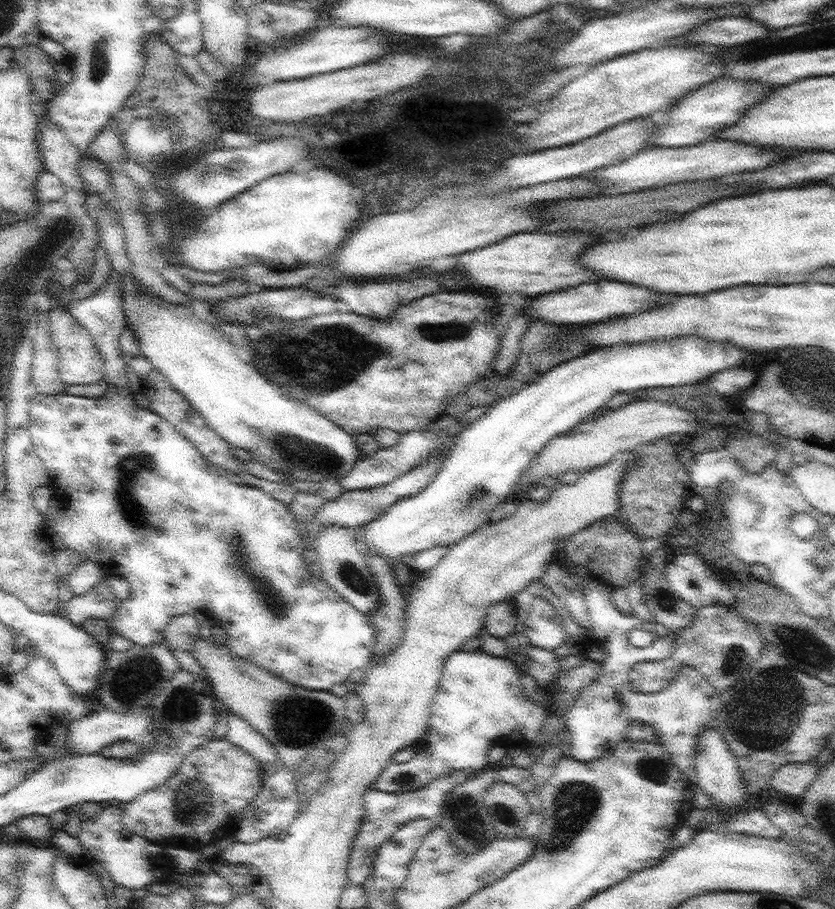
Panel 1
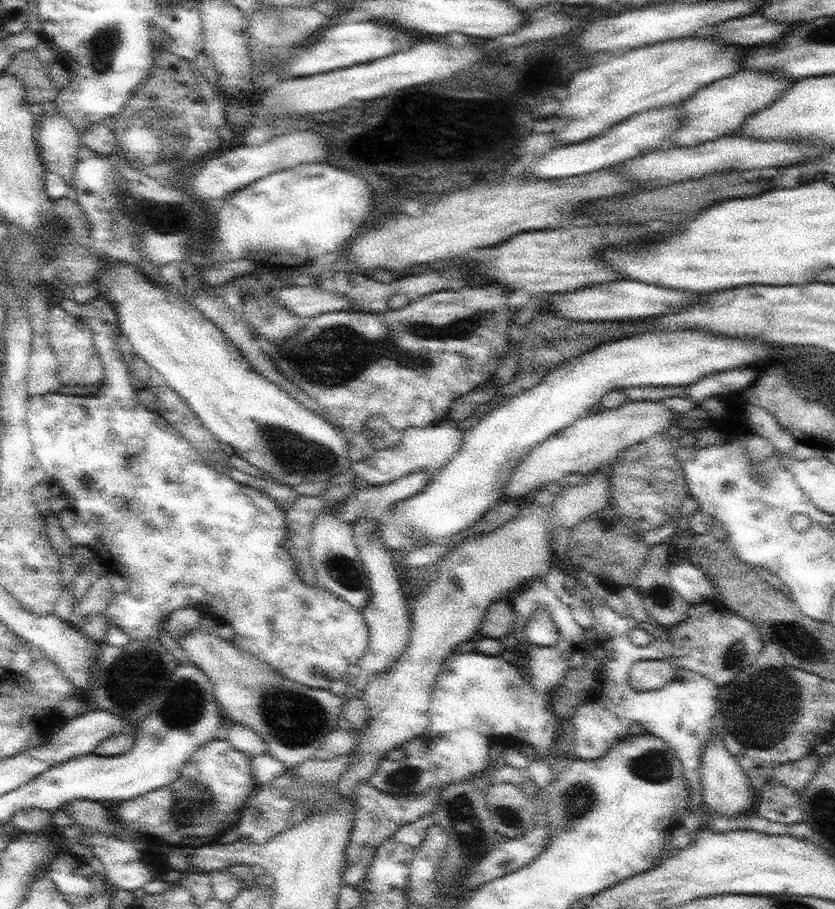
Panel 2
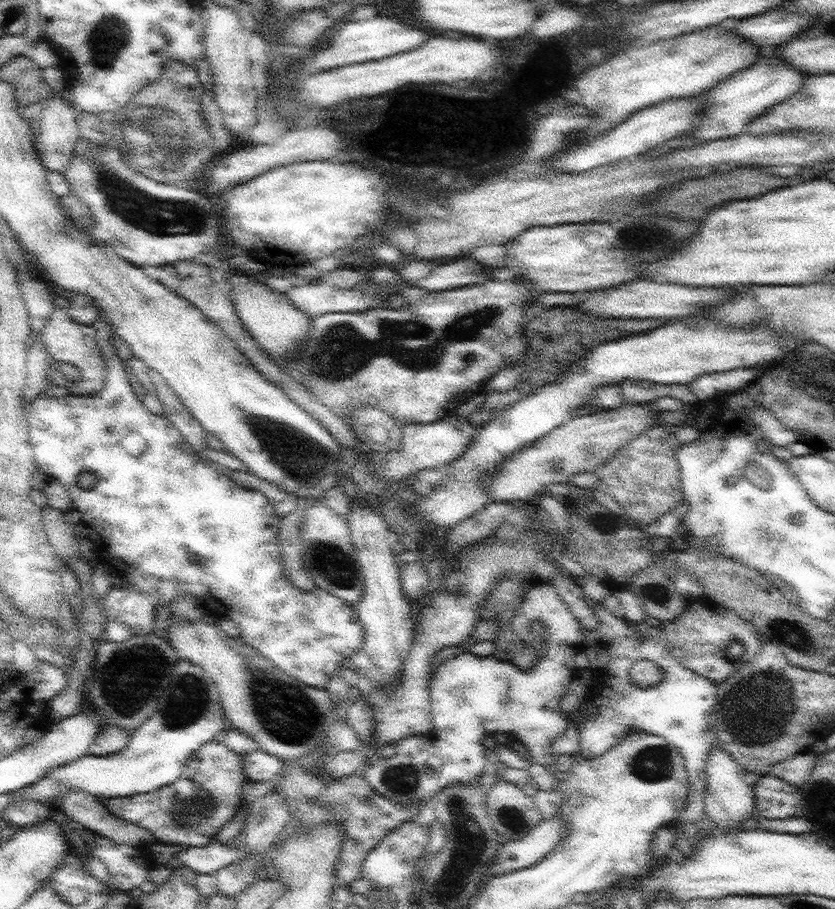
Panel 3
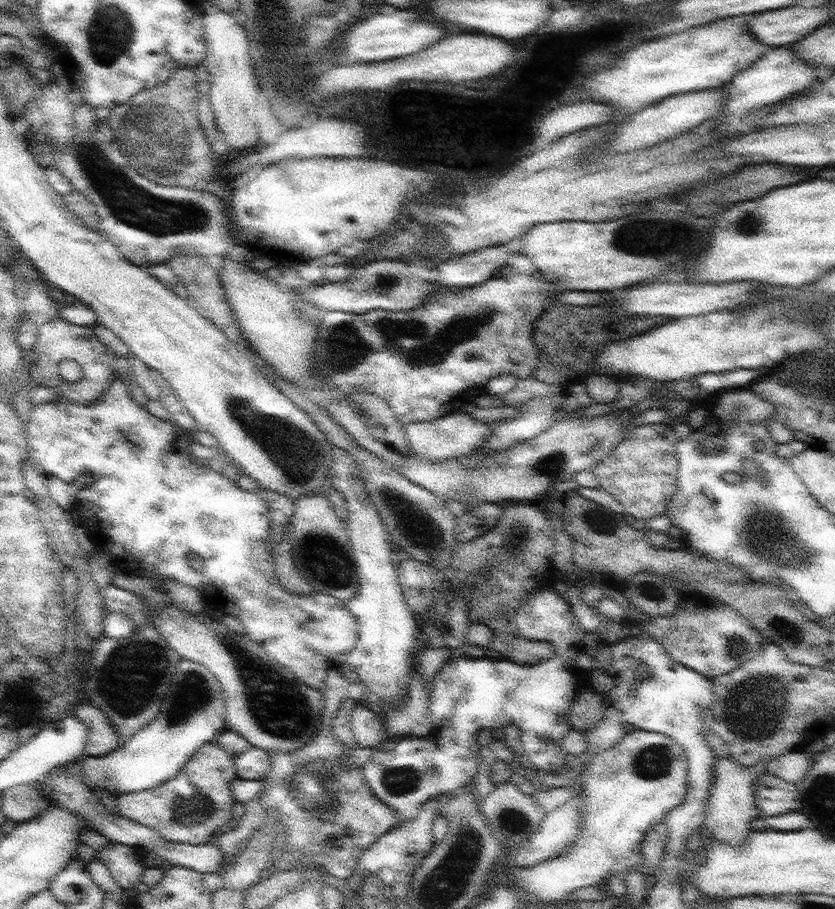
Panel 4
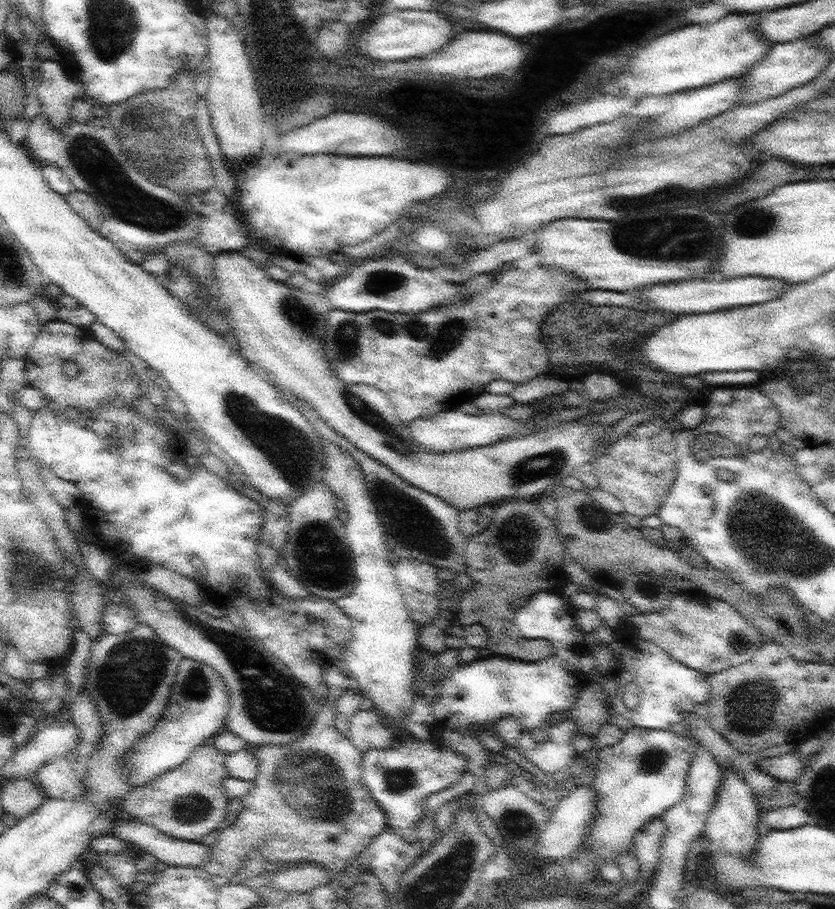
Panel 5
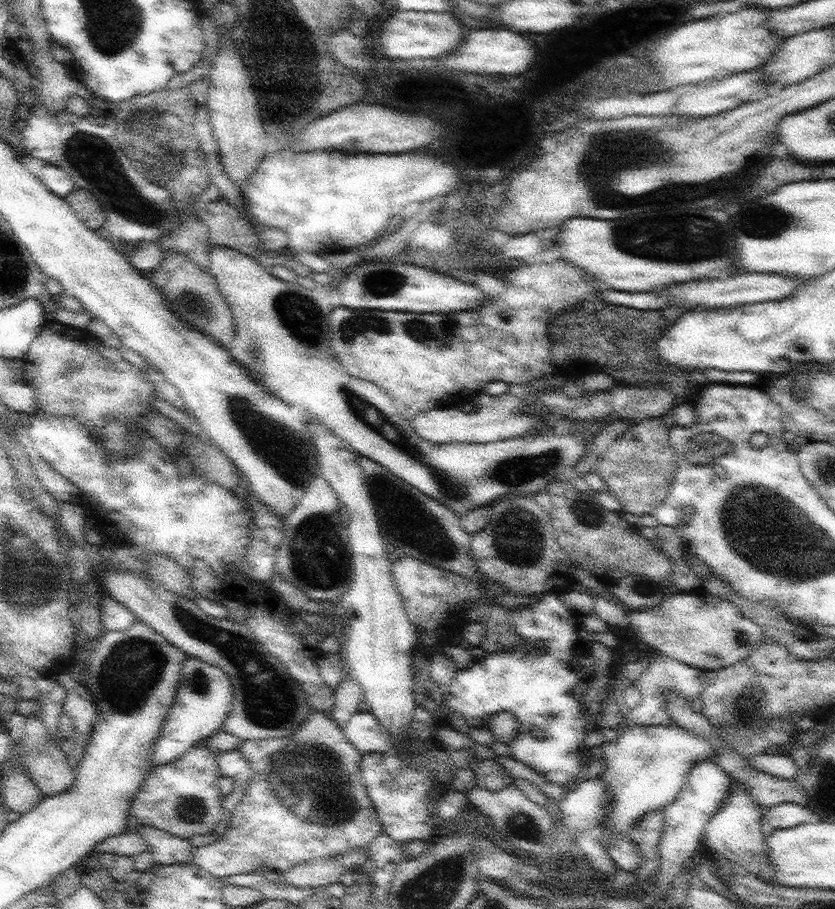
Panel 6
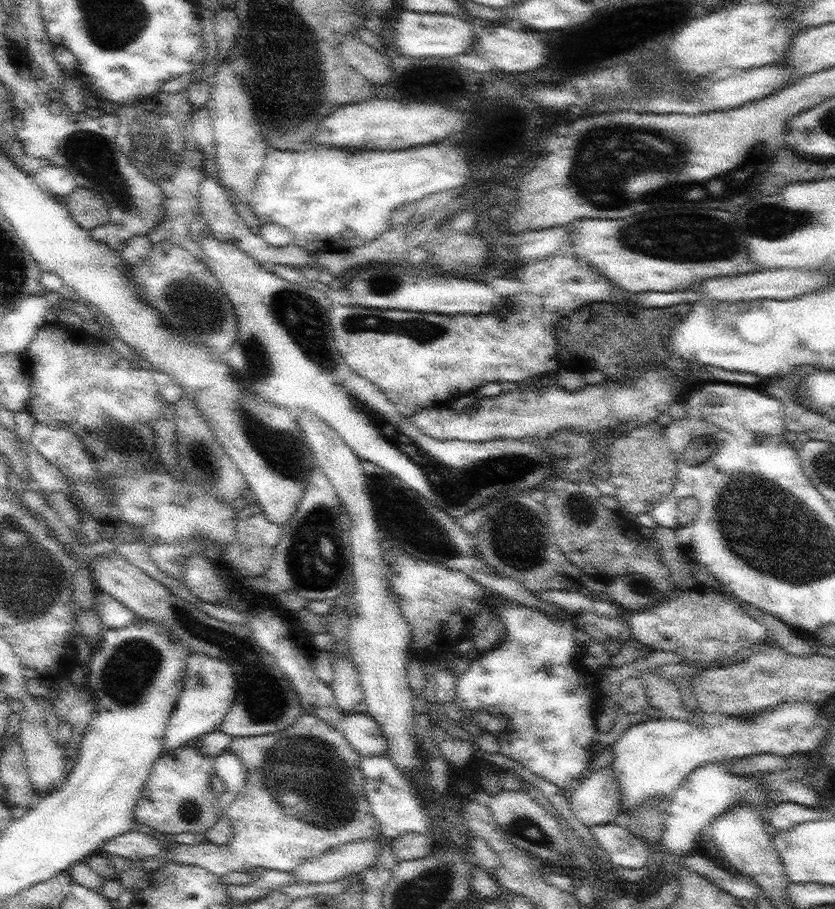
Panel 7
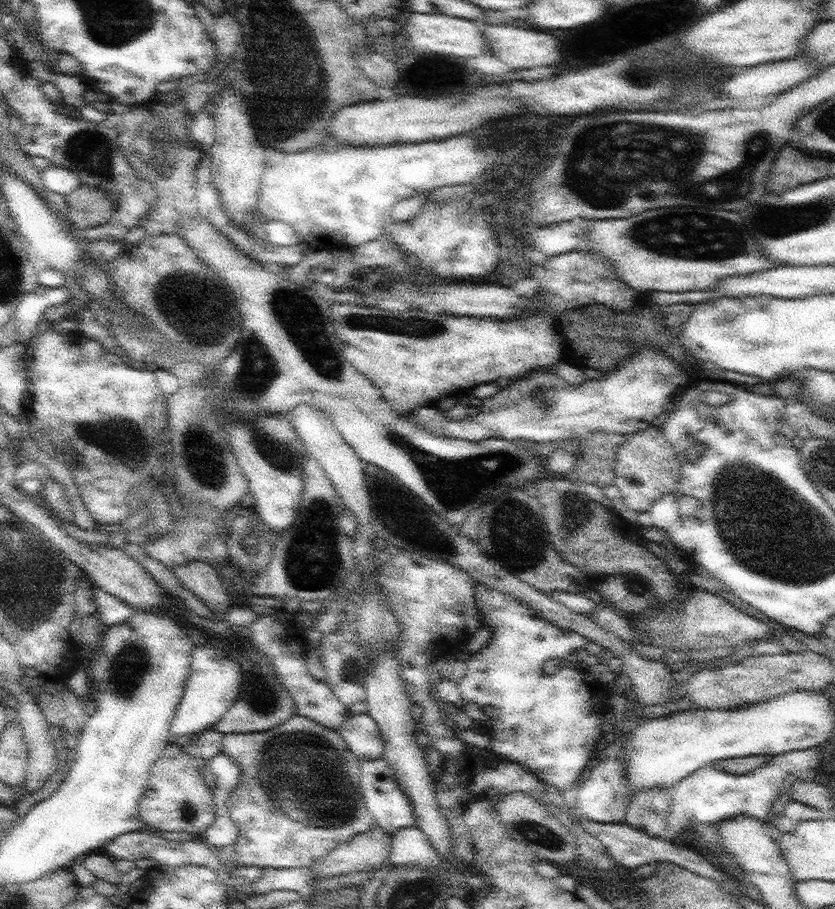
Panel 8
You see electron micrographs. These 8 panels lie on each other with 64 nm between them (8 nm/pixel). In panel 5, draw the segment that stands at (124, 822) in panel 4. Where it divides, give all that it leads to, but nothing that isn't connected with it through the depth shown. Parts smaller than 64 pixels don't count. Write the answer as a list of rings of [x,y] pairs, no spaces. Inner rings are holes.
[[[66,755],[42,765],[35,774],[35,781],[47,793],[48,798],[75,799],[85,793],[83,778],[76,774]],[[117,820],[111,834],[133,842],[140,851],[151,853],[170,866],[203,867],[211,855],[210,846],[206,844],[171,837],[154,825],[136,820]]]

